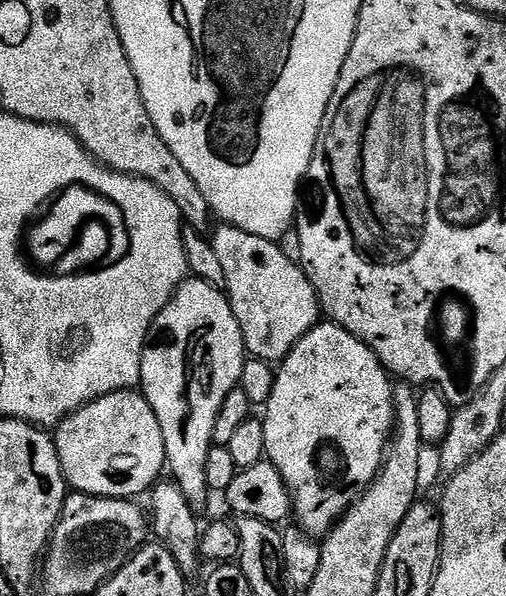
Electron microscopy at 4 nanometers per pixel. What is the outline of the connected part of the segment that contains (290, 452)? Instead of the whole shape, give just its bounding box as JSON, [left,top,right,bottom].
[262,321,394,537]

